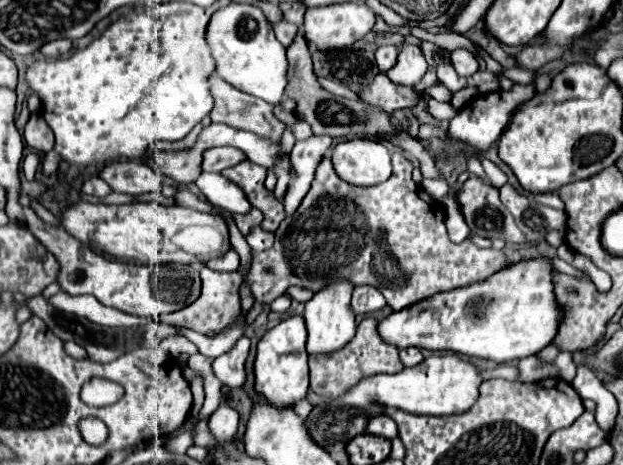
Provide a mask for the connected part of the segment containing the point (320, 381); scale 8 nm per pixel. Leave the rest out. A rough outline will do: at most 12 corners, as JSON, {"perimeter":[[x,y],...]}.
{"perimeter":[[365,317],[345,349],[309,355],[311,391],[337,399],[361,377],[403,369]]}

